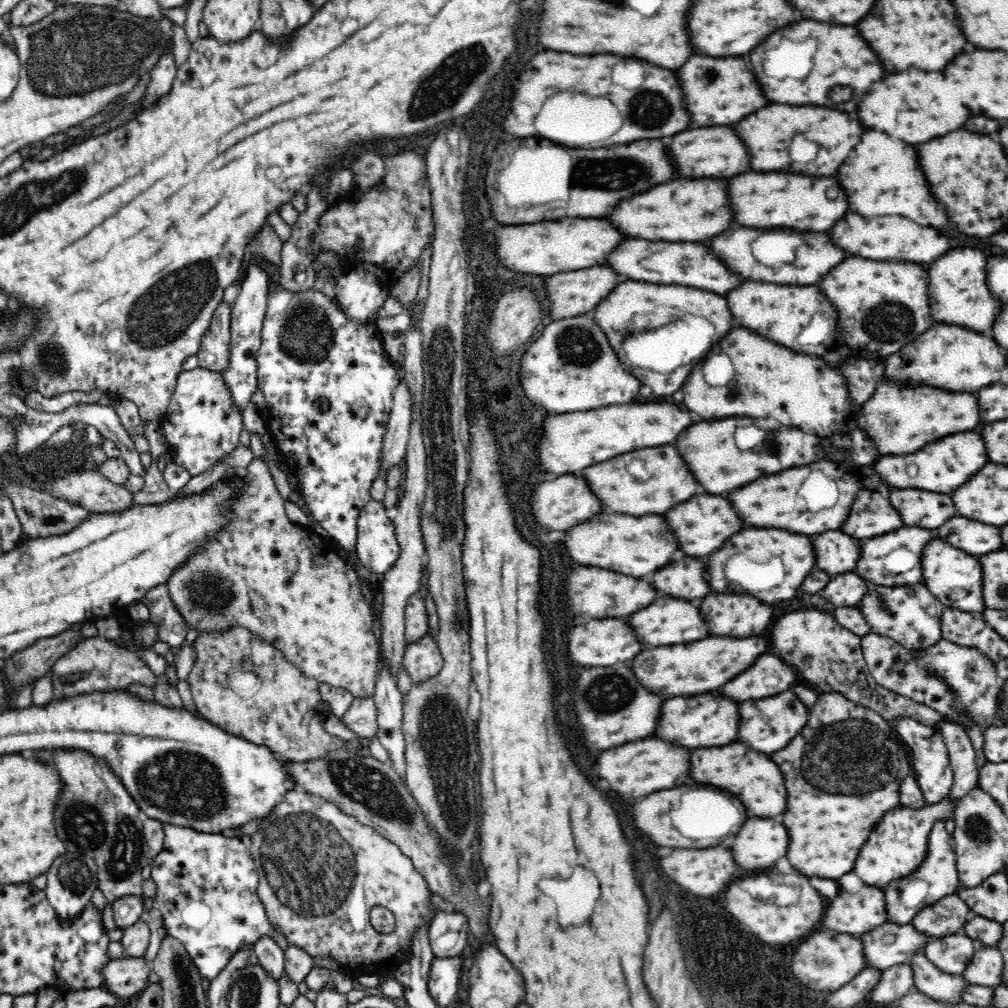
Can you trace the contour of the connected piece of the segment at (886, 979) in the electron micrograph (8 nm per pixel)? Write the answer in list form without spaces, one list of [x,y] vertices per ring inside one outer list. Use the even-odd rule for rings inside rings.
[[[894,964],[881,971],[879,982],[872,988],[872,998],[874,1002],[896,1002],[913,989],[915,985],[910,964]]]

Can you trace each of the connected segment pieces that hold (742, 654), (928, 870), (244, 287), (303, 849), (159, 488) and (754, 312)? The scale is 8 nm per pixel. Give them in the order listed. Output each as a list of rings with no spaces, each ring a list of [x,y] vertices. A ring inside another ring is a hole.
[[[710,636],[700,642],[692,644],[676,644],[668,648],[652,648],[640,652],[632,660],[632,670],[638,676],[640,684],[646,686],[651,693],[656,692],[662,698],[672,698],[672,696],[690,696],[690,694],[702,694],[708,690],[716,690],[724,686],[728,680],[736,678],[740,672],[744,672],[748,666],[752,666],[758,656],[769,654],[768,640],[766,638],[744,638],[744,640],[732,640],[732,638],[720,638],[720,636]],[[652,660],[654,670],[644,672],[640,668],[640,662]]]
[[[950,818],[936,820],[928,836],[928,846],[924,856],[924,862],[918,864],[918,868],[909,876],[902,876],[892,880],[885,886],[883,894],[887,904],[886,913],[888,921],[892,924],[911,924],[914,916],[929,905],[938,900],[957,893],[958,871],[956,871],[956,855],[954,854],[954,839],[946,833],[945,824]]]
[[[255,259],[241,284],[240,292],[231,306],[230,352],[228,352],[228,366],[220,370],[224,385],[232,403],[244,412],[251,402],[252,395],[258,386],[256,353],[261,345],[261,328],[268,302],[268,286],[270,274],[264,272]]]
[[[300,788],[289,790],[284,795],[284,798],[276,804],[274,810],[269,812],[259,823],[257,831],[245,838],[248,848],[252,853],[257,871],[259,872],[259,880],[257,893],[261,904],[265,907],[268,921],[272,927],[272,931],[285,937],[288,946],[298,947],[302,952],[306,952],[309,956],[316,959],[326,959],[331,957],[340,965],[341,971],[345,971],[348,975],[377,975],[379,978],[386,978],[393,975],[396,968],[401,967],[401,964],[408,958],[411,941],[414,935],[414,930],[421,925],[424,925],[431,916],[429,904],[431,900],[431,892],[429,892],[428,883],[424,877],[416,870],[413,862],[394,844],[391,840],[384,838],[375,828],[366,826],[355,816],[350,816],[346,812],[342,812],[336,804],[328,802],[325,798],[318,795],[310,794]],[[376,906],[383,906],[392,911],[396,917],[396,929],[390,934],[377,932],[370,921],[370,913]]]
[[[153,457],[152,464],[147,470],[147,474],[144,476],[145,484],[143,489],[132,495],[130,507],[160,504],[166,502],[174,494],[166,485],[163,473],[157,467],[157,458]]]
[[[744,282],[742,286],[738,286],[736,290],[726,294],[730,312],[734,314],[734,318],[758,332],[758,335],[774,343],[782,344],[786,348],[790,348],[796,352],[812,355],[812,346],[804,346],[800,342],[796,342],[796,338],[800,336],[802,328],[810,324],[810,318],[816,312],[822,312],[826,318],[830,316],[835,319],[835,310],[830,305],[830,301],[822,296],[820,289],[814,286],[776,286],[776,284],[760,284],[760,282]]]

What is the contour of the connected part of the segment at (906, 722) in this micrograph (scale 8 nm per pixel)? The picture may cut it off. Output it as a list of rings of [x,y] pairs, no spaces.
[[[898,716],[889,721],[896,734],[908,746],[913,776],[928,805],[944,800],[950,794],[953,782],[952,765],[946,743],[938,725],[922,724],[911,716]]]

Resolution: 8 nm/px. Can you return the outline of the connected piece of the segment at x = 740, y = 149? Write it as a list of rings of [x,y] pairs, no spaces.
[[[712,126],[712,128],[694,128],[684,130],[672,136],[668,144],[668,154],[676,166],[676,172],[688,178],[718,178],[718,176],[736,176],[748,170],[748,150],[744,148],[742,140],[736,136],[732,128],[726,126]]]

